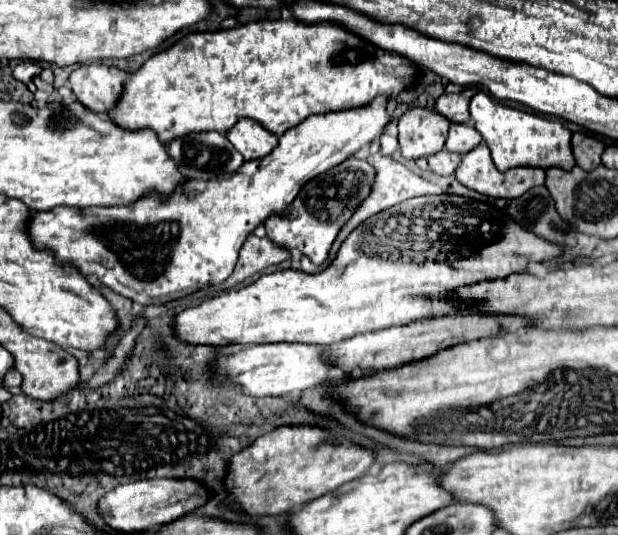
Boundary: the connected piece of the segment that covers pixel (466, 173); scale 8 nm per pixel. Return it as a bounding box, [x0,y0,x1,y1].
[456,142,544,198]

